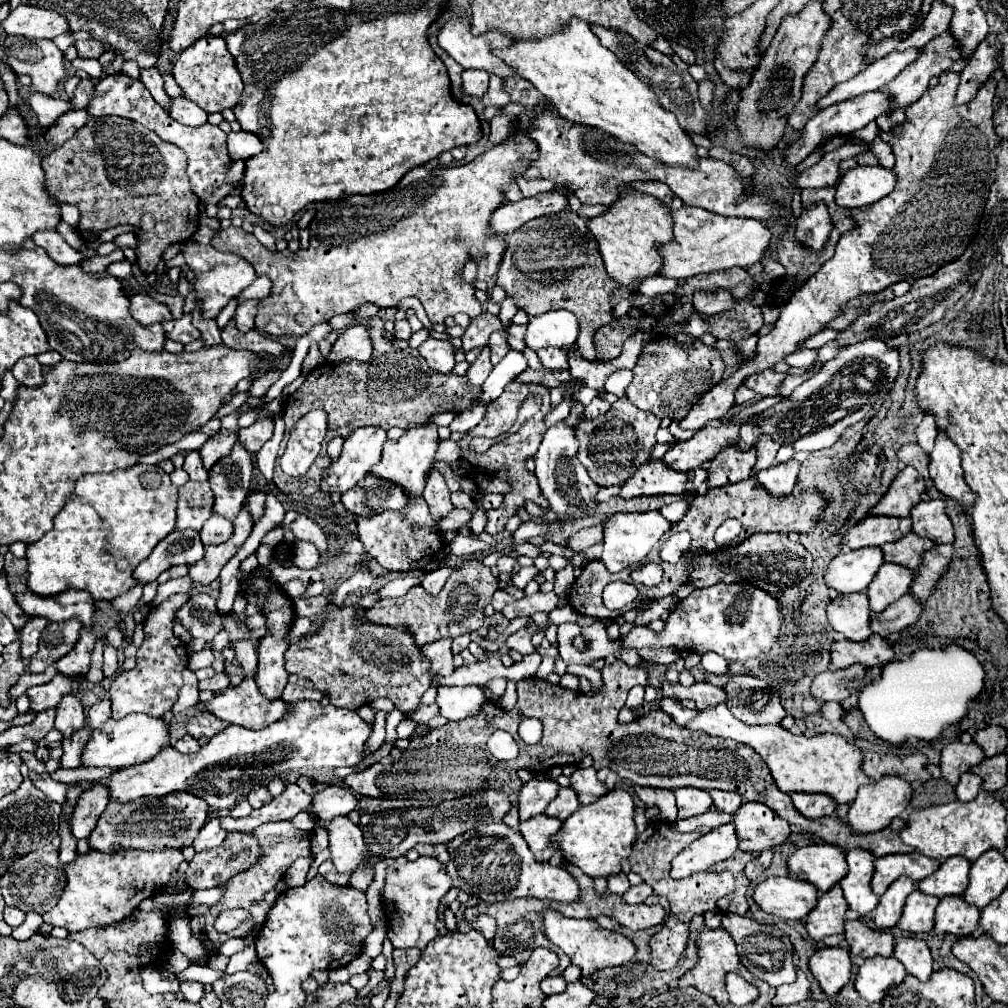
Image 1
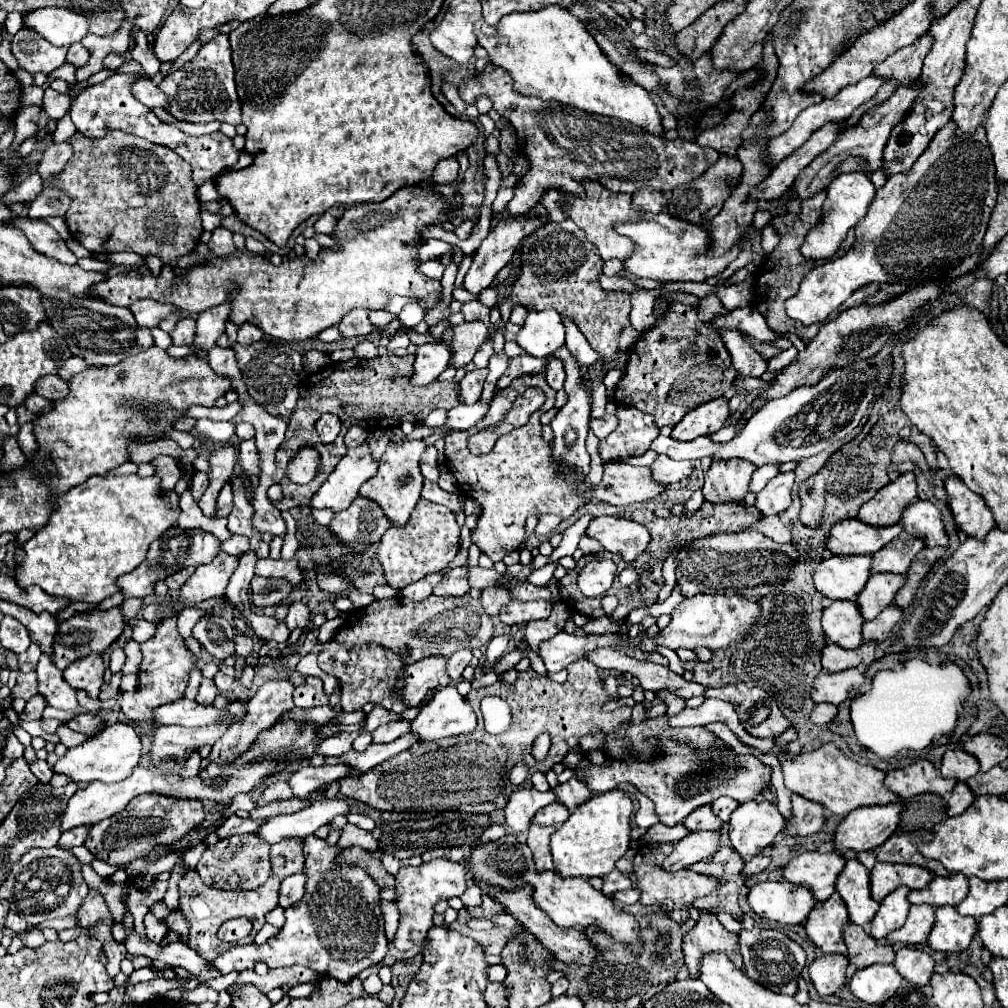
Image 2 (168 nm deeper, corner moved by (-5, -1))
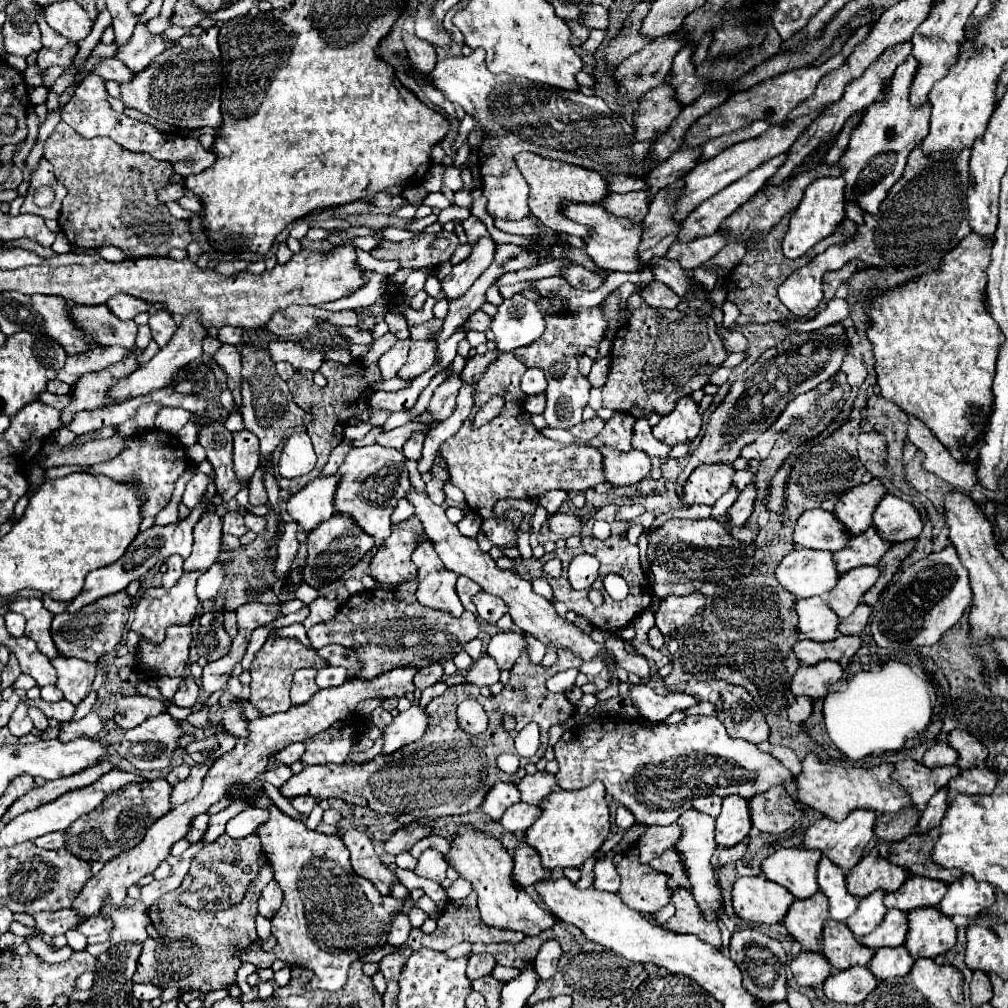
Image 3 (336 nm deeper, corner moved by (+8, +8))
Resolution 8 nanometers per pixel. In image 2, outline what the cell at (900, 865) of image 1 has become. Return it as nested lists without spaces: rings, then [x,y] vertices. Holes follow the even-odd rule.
[[[876,863],[870,871],[870,889],[876,901],[882,901],[888,893],[892,893],[900,885],[908,885],[910,889],[922,889],[934,879],[930,869],[920,869],[918,865],[892,865],[892,863]]]

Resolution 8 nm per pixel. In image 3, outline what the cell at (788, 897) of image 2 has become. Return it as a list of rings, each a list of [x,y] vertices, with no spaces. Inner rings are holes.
[[[743,876],[733,886],[733,910],[751,924],[783,922],[785,912],[795,902],[787,888],[765,880],[765,876]]]

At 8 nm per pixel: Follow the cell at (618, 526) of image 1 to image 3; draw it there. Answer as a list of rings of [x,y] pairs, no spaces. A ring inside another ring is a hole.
[[[547,514],[547,526],[551,532],[555,532],[557,536],[575,536],[581,532],[581,522],[577,516],[573,514]]]

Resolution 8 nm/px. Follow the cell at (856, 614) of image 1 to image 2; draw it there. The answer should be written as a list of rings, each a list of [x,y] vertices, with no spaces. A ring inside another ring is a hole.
[[[832,601],[822,613],[822,627],[828,641],[844,649],[858,649],[864,643],[862,625],[864,617],[856,601]]]

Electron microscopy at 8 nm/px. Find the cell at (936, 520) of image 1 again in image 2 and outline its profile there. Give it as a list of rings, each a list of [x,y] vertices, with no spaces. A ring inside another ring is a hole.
[[[914,501],[902,515],[904,531],[912,537],[922,537],[928,547],[948,547],[948,533],[942,523],[942,513],[932,501]]]

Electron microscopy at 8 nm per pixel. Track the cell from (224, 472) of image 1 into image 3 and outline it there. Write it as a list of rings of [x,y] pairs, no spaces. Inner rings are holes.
[[[229,512],[229,514],[225,516],[225,520],[223,520],[223,532],[241,538],[241,536],[247,532],[247,528],[245,528],[245,524],[243,524],[243,514],[239,514],[239,512]]]

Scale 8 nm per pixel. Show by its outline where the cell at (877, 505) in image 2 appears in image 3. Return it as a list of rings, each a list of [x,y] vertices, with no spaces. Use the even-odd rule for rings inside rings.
[[[873,478],[869,484],[859,484],[843,494],[837,500],[833,514],[845,526],[849,536],[857,536],[871,526],[871,516],[885,494],[887,490],[881,486],[881,482]]]

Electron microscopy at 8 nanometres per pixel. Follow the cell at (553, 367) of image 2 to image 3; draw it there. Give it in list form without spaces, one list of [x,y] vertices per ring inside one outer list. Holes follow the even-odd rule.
[[[529,368],[523,378],[521,378],[521,388],[527,396],[533,396],[533,394],[541,394],[545,392],[547,388],[547,380],[545,380],[545,374],[541,368]]]

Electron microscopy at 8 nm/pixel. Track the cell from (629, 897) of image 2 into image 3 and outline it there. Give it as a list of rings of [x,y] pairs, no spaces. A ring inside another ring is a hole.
[[[605,858],[605,860],[599,860],[593,868],[595,872],[595,880],[593,880],[593,886],[597,890],[607,890],[607,892],[617,892],[619,888],[619,874],[611,862],[611,858]]]

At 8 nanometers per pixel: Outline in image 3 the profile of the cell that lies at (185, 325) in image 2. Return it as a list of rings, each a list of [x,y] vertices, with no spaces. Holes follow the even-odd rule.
[[[159,310],[149,316],[149,328],[151,328],[153,340],[159,344],[159,348],[163,348],[173,338],[173,334],[177,330],[171,314],[165,310]]]

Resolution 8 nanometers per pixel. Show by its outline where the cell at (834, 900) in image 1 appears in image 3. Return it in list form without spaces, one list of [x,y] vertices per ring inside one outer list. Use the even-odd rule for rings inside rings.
[[[823,892],[813,894],[805,900],[795,900],[785,914],[783,926],[803,950],[819,952],[821,950],[821,932],[823,924],[829,918],[829,904]]]

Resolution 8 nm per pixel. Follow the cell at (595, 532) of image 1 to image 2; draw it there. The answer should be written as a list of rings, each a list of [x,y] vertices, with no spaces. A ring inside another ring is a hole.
[[[554,561],[554,563],[548,563],[548,565],[544,565],[542,569],[536,569],[536,571],[532,571],[530,575],[528,575],[528,581],[532,583],[532,585],[540,585],[540,587],[546,587],[548,583],[550,583],[550,579],[554,577],[552,573],[554,573],[554,569],[558,567],[558,561]]]

